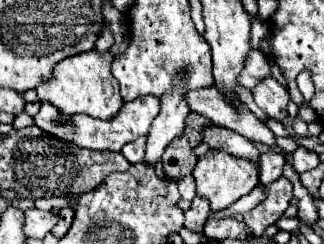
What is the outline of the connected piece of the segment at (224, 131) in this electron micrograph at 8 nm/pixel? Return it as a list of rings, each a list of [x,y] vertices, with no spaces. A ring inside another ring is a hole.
[[[203,126],[201,136],[203,136],[203,142],[209,144],[209,148],[229,150],[229,154],[253,158],[253,162],[257,162],[257,158],[259,158],[259,150],[253,146],[253,142],[249,142],[247,138],[241,138],[241,134],[237,134],[229,128]]]

